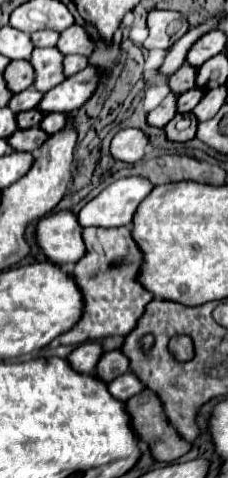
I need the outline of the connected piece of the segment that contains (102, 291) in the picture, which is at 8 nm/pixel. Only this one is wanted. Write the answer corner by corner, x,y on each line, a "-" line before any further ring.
130,225
116,229
84,229
82,241
86,253
70,275
84,297
84,307
78,323
58,337
60,345
80,345
112,335
124,337
136,327
140,313
144,313
144,305
152,299
152,295
136,281
142,253
130,237

